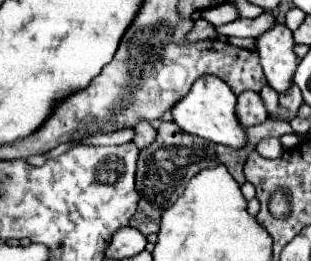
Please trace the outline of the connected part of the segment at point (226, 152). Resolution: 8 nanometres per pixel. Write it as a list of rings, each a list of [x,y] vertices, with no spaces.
[[[267,119],[261,125],[249,127],[247,129],[247,137],[249,137],[249,145],[243,149],[231,149],[231,147],[223,147],[217,143],[211,143],[207,139],[199,139],[195,135],[187,135],[185,131],[179,131],[179,127],[175,127],[173,121],[163,121],[157,129],[157,139],[155,143],[139,153],[139,163],[137,163],[137,191],[139,191],[139,207],[135,211],[135,215],[131,217],[131,227],[141,231],[145,237],[151,233],[159,231],[159,221],[161,215],[167,207],[171,207],[175,203],[175,199],[179,199],[179,195],[183,193],[183,189],[187,187],[189,179],[193,175],[197,175],[199,171],[207,169],[207,167],[217,167],[217,165],[225,165],[231,173],[233,179],[243,185],[245,183],[245,175],[243,175],[243,165],[247,155],[255,149],[255,145],[263,139],[263,137],[281,137],[285,133],[295,133],[291,129],[289,123],[285,121],[273,121]]]

